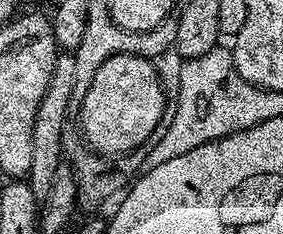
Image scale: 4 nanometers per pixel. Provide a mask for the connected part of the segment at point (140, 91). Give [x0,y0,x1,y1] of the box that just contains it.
[77,53,169,159]

